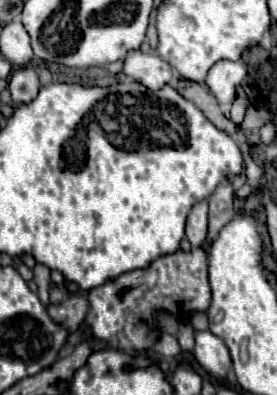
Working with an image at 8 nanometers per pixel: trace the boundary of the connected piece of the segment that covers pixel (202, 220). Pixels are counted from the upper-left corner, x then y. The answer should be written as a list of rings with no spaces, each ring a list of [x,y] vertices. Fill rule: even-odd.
[[[199,202],[191,208],[187,216],[187,230],[185,236],[191,242],[191,246],[201,246],[207,240],[207,202]]]

